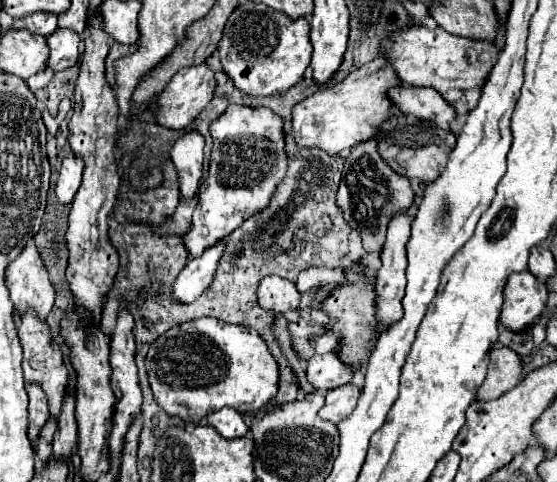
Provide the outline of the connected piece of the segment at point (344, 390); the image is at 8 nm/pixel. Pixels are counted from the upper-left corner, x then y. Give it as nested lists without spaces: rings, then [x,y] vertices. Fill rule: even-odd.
[[[348,383],[348,385],[342,385],[338,389],[328,391],[326,403],[320,409],[320,417],[334,421],[334,423],[346,419],[354,411],[358,397],[360,397],[360,387],[354,385],[354,383]]]

